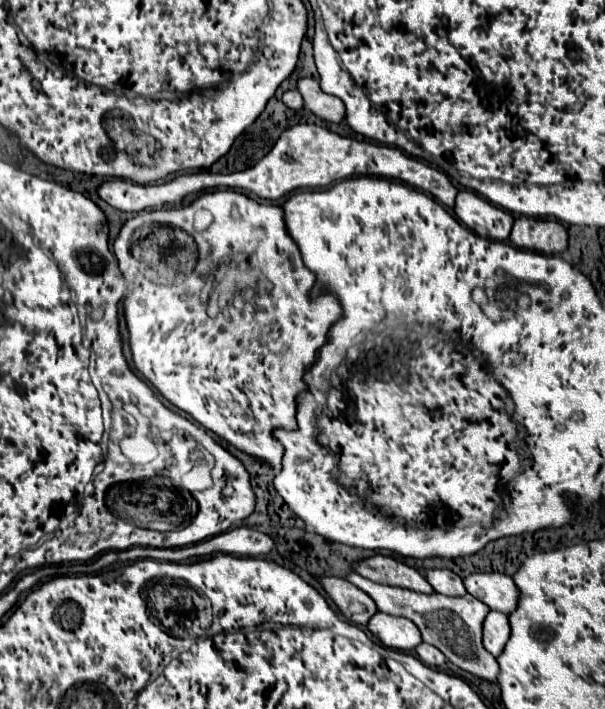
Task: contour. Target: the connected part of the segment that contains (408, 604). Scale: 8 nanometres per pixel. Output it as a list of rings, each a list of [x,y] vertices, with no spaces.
[[[356,572],[348,574],[348,580],[354,586],[358,586],[360,590],[364,590],[366,594],[370,594],[380,612],[410,618],[420,628],[422,640],[426,644],[438,646],[440,652],[452,664],[456,664],[458,668],[474,674],[478,678],[484,678],[488,682],[498,682],[498,662],[494,656],[490,656],[490,652],[486,652],[486,648],[482,644],[482,624],[490,612],[490,608],[486,608],[486,604],[482,604],[482,600],[478,600],[470,594],[466,594],[462,598],[450,598],[444,594],[418,594],[418,592],[410,592],[406,588],[376,584],[372,580],[366,580],[364,576],[358,576]]]

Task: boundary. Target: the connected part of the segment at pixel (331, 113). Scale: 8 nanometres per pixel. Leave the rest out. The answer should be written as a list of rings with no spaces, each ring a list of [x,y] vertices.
[[[302,78],[298,80],[298,92],[304,98],[304,106],[312,110],[318,118],[326,122],[342,122],[344,120],[344,104],[336,96],[330,96],[322,92],[318,80],[314,78]]]

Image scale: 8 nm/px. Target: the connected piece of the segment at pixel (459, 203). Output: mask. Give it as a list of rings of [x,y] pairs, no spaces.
[[[462,190],[456,196],[456,216],[478,236],[492,240],[508,240],[514,216],[490,204],[472,190]]]

